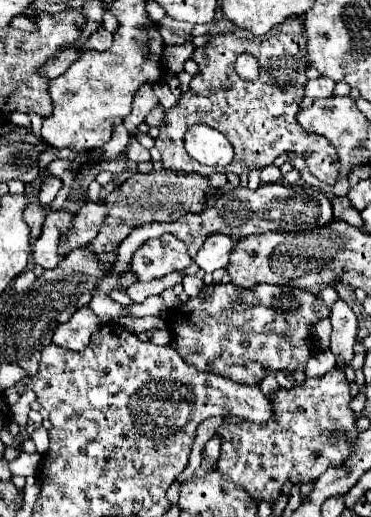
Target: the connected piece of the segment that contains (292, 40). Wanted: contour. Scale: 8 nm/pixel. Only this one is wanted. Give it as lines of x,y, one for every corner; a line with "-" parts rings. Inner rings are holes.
289,17
289,21
279,23
263,37
255,37
245,29
233,29
229,33
213,35
209,43
197,47
191,59
199,65
197,77
193,77
189,91
179,97
175,109
165,111
165,125
159,127
161,135
155,139
155,147
161,151
163,169
175,173
197,173
209,175
211,167
195,163
183,145
185,131
195,123
205,123
221,131
235,149
235,157
229,167
219,171
233,171
241,175
243,171
263,169
273,163
275,157
283,153
295,153
307,161
309,171
323,183
335,185
339,177
339,159
325,137
317,133
307,133
297,125
299,103
305,95
307,85
307,49
303,49
303,17
-
237,55
253,55
259,63
259,77
255,81
245,81
235,71

